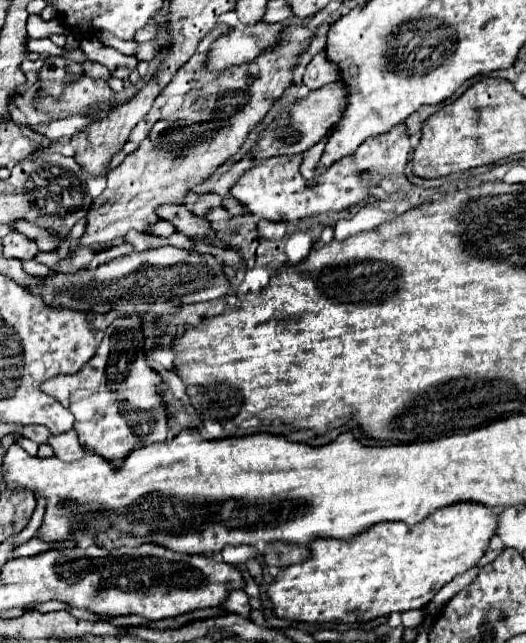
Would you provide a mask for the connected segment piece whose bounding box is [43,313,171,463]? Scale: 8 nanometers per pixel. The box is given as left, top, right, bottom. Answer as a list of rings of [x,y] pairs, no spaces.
[[[139,313],[117,317],[105,329],[103,341],[91,361],[71,377],[59,375],[45,381],[43,391],[61,401],[75,415],[75,431],[81,445],[115,463],[131,449],[157,441],[169,431],[171,419],[163,403],[161,375],[147,363]]]

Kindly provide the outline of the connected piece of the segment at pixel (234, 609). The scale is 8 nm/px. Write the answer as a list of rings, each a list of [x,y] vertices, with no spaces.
[[[235,591],[223,605],[229,613],[237,613],[241,617],[251,617],[251,605],[249,605],[249,595],[245,591]]]

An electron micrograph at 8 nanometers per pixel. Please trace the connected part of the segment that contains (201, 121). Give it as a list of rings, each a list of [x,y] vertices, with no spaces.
[[[303,23],[291,25],[285,29],[285,39],[275,51],[263,53],[259,59],[255,59],[255,65],[259,69],[257,73],[249,73],[247,65],[239,65],[239,67],[233,67],[233,69],[221,73],[215,81],[203,85],[201,89],[191,89],[185,95],[185,101],[177,109],[177,113],[171,115],[169,119],[157,121],[153,125],[151,133],[147,135],[147,139],[143,139],[143,143],[139,145],[139,149],[135,153],[127,155],[117,169],[111,169],[107,173],[107,187],[99,197],[93,199],[91,209],[85,215],[85,219],[87,219],[85,233],[79,239],[75,249],[81,249],[85,245],[95,249],[97,253],[103,249],[109,249],[111,245],[123,241],[123,235],[127,231],[131,231],[131,229],[147,231],[151,225],[155,225],[159,221],[159,217],[155,215],[155,209],[159,205],[165,205],[165,203],[183,205],[191,189],[205,183],[227,159],[231,159],[241,149],[247,135],[263,121],[263,117],[273,107],[273,103],[291,85],[289,71],[297,63],[297,55],[307,47],[307,41],[311,37],[313,37],[313,31],[305,29]]]

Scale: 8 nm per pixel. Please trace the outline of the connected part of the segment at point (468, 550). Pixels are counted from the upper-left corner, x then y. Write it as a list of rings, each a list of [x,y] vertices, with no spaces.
[[[465,501],[463,505],[449,505],[447,509],[437,509],[431,517],[427,517],[427,521],[419,523],[419,525],[413,525],[413,527],[405,527],[403,523],[379,523],[379,525],[373,525],[371,529],[355,535],[355,539],[338,540],[338,539],[316,539],[311,543],[311,559],[305,561],[305,563],[299,563],[299,565],[291,565],[289,569],[283,569],[275,581],[271,583],[269,587],[269,599],[273,603],[273,609],[279,617],[285,617],[285,619],[291,619],[291,621],[307,621],[307,623],[321,623],[321,621],[343,621],[347,623],[347,611],[361,611],[361,619],[363,621],[369,621],[369,619],[375,619],[379,615],[391,615],[393,611],[409,611],[409,609],[421,609],[423,605],[427,605],[435,593],[445,585],[449,583],[455,575],[459,573],[465,573],[467,569],[475,567],[479,563],[479,559],[485,555],[487,547],[489,547],[489,541],[491,537],[495,535],[495,529],[499,525],[499,513],[495,513],[493,509],[487,509],[487,505],[471,505],[471,501]]]

